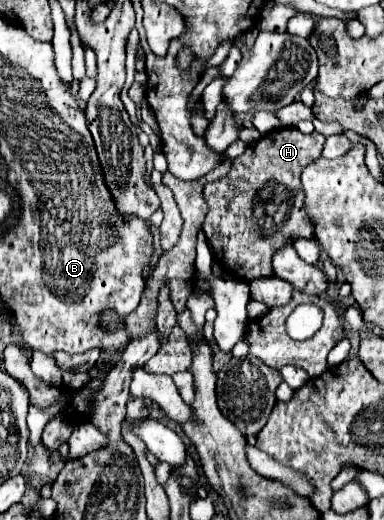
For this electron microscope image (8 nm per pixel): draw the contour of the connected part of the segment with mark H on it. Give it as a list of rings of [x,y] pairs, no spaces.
[[[294,126],[274,130],[258,142],[248,144],[246,152],[234,159],[234,168],[226,178],[208,182],[204,186],[204,200],[208,202],[204,232],[214,256],[220,264],[228,268],[228,272],[232,272],[232,276],[246,282],[258,276],[270,276],[272,256],[278,248],[282,248],[282,244],[290,244],[294,236],[312,238],[312,224],[308,222],[308,216],[304,212],[304,192],[300,184],[300,174],[312,160],[320,158],[324,140],[326,138],[318,132],[302,134]]]

